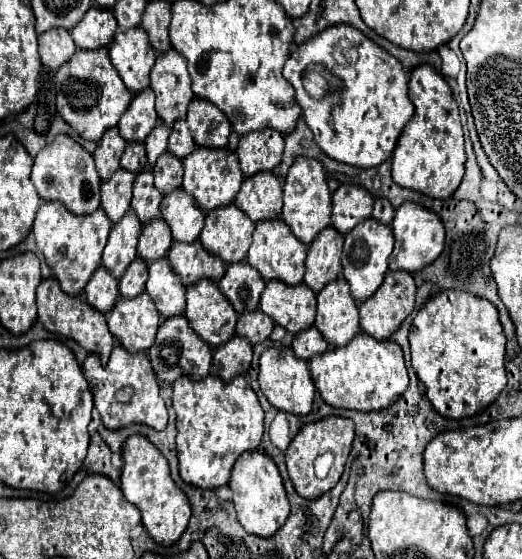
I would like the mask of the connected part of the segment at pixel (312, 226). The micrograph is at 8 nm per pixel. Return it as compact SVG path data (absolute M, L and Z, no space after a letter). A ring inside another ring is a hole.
M298 157L288 169L288 175L284 179L284 207L280 217L286 221L286 225L292 229L292 233L302 241L310 243L324 227L330 225L332 215L332 193L326 183L326 171L318 159L310 157Z

